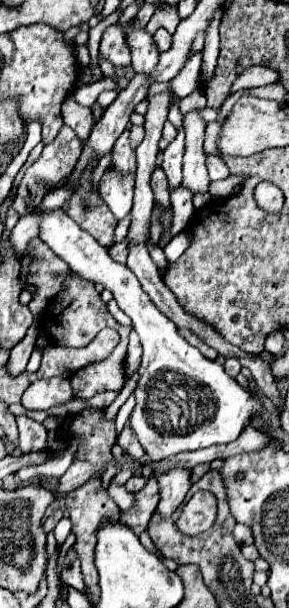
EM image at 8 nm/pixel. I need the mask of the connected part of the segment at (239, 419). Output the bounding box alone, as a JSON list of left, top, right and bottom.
[38,208,264,462]

